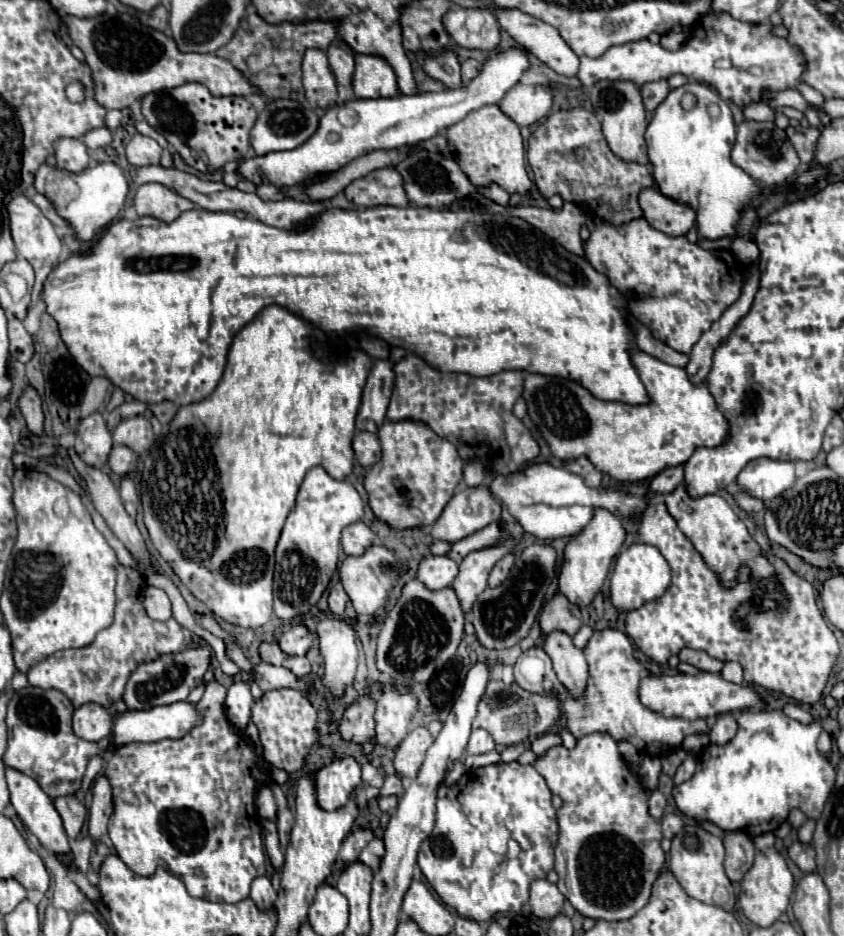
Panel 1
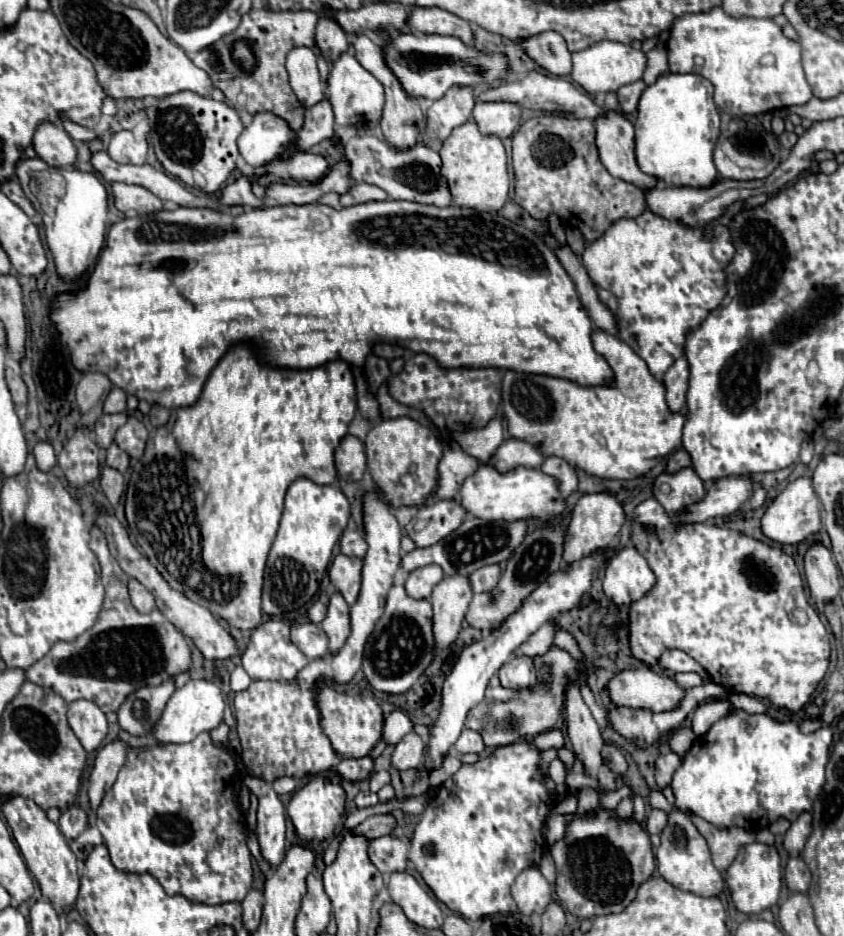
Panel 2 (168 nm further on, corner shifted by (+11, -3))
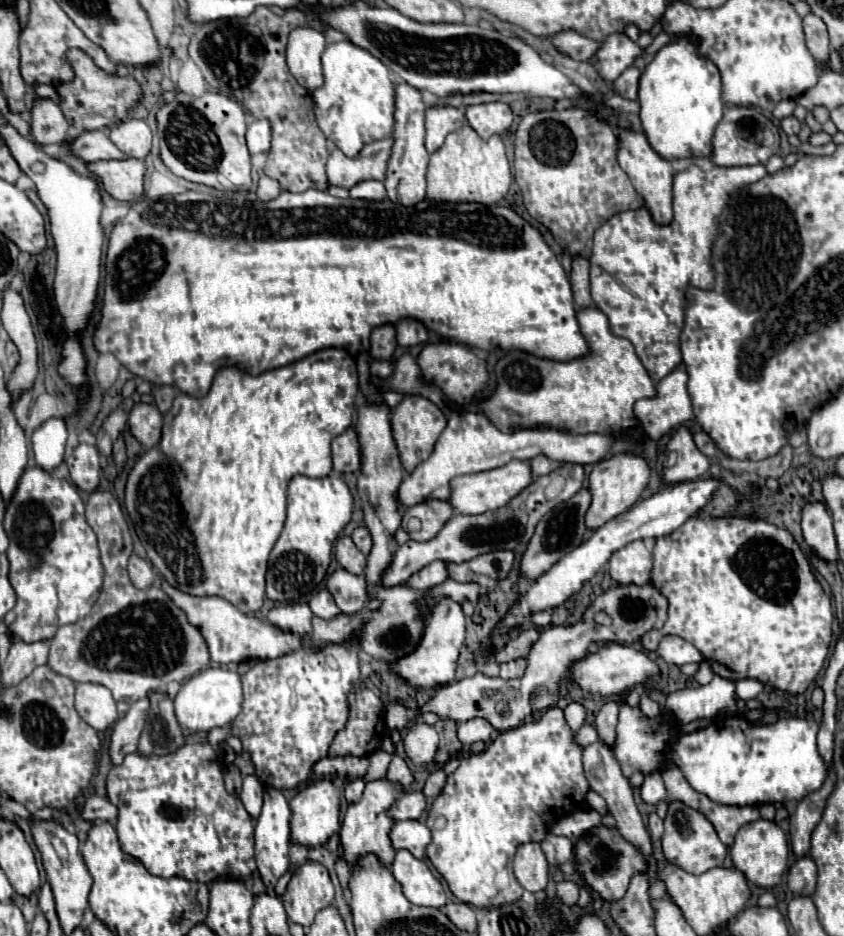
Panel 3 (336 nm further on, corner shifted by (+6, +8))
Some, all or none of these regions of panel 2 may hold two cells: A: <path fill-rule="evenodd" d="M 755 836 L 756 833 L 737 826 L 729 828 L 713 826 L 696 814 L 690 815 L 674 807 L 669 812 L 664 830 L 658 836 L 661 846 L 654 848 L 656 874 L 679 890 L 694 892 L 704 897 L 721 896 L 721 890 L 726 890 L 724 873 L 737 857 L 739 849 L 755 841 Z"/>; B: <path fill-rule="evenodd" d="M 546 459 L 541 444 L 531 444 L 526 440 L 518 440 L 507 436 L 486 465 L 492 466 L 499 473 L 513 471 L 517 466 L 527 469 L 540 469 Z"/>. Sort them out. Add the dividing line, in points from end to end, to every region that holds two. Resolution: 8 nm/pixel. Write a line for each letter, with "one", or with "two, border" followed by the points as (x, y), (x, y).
A: two, border (690, 815), (690, 820), (708, 846), (712, 863), (723, 873)
B: one

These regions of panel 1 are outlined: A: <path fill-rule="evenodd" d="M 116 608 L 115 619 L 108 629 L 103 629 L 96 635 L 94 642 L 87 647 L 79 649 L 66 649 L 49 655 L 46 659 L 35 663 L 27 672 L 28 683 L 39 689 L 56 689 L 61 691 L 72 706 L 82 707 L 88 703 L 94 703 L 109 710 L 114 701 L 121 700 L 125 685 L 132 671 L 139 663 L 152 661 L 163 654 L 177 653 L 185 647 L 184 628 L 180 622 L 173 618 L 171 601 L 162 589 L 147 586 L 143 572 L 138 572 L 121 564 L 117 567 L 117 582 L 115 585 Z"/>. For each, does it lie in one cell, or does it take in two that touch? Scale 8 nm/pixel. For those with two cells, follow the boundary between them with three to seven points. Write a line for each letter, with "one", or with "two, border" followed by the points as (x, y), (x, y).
A: two, border (147, 586), (142, 594), (143, 609), (156, 620), (172, 618)

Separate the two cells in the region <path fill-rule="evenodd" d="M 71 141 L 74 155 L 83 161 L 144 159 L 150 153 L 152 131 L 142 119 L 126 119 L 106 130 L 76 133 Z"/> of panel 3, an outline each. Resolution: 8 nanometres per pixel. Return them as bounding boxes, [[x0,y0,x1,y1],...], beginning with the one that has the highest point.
[[107,119,152,159],[71,130,127,162]]

